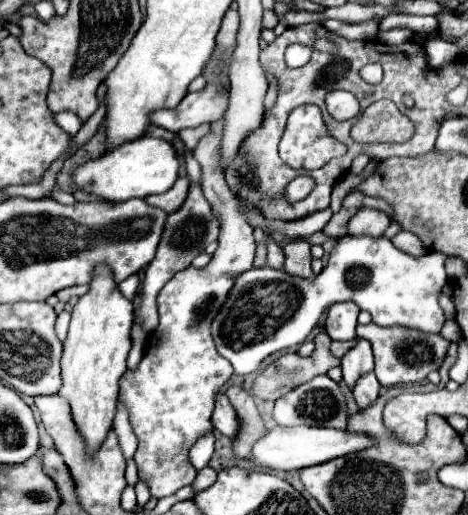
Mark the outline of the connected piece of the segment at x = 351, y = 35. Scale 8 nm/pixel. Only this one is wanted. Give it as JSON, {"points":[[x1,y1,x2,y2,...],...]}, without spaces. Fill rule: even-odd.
{"points":[[329,19,324,22,324,26,330,32,334,32,346,40,372,40,372,38,376,38,376,32,378,32,376,20,368,20,368,22,360,22,360,24,346,24,340,20]]}

